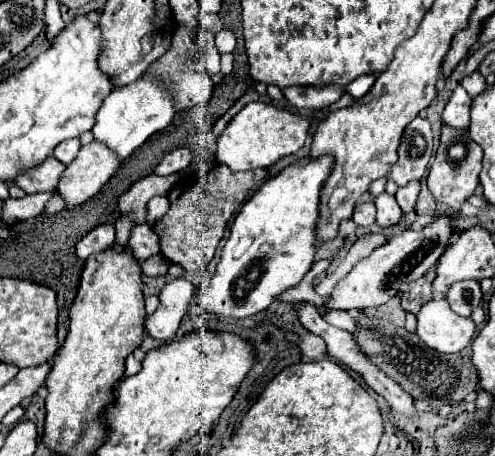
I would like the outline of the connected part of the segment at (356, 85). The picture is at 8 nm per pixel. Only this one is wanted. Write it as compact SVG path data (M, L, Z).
M373 74L361 75L353 84L349 84L349 88L347 88L347 92L351 92L353 96L353 100L357 102L357 100L361 100L361 96L365 96L365 92L369 92L369 88L371 88L376 80L376 77Z

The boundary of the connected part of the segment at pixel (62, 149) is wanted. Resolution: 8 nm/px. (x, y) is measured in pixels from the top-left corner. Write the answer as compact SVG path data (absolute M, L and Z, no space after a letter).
M73 138L73 140L63 140L61 144L57 144L57 148L55 148L53 156L55 156L57 160L61 160L63 164L69 164L69 162L77 156L79 148L81 148L79 138Z

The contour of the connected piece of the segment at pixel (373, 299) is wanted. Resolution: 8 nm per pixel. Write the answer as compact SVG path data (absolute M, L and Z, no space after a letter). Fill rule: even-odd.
M437 216L427 228L421 232L405 230L397 238L385 242L375 248L367 258L363 258L353 270L335 284L325 308L327 310L369 310L391 300L401 288L413 280L419 280L433 264L437 264L439 256L449 246L453 234L453 224L447 216Z

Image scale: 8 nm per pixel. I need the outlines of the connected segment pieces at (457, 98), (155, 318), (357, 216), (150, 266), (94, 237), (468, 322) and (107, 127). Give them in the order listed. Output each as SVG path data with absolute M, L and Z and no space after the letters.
M457 86L449 104L443 110L443 124L455 130L469 128L469 110L471 110L471 96L465 92L463 86Z
M175 278L167 282L159 294L161 306L143 322L145 332L155 340L169 342L175 336L193 294L195 286L187 278Z
M371 200L359 202L359 204L355 206L353 222L355 222L357 226L371 226L371 224L375 224L375 204L373 204Z
M161 254L159 256L151 256L141 264L143 274L147 274L147 276L167 276L169 266L171 266L171 262L165 260L165 256L161 256Z
M99 224L77 242L75 252L79 258L85 260L89 254L111 248L113 242L115 242L115 226L113 224Z
M445 298L431 300L417 314L417 336L435 352L461 352L475 336L471 318L463 318L449 308Z
M143 76L125 88L113 90L103 100L103 104L95 116L95 126L91 128L91 132L97 142L111 148L119 160L125 160L151 134L167 128L169 122L173 120L173 116L175 116L173 94L169 90L163 90L157 82Z

